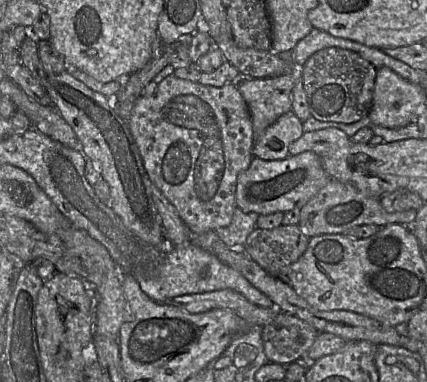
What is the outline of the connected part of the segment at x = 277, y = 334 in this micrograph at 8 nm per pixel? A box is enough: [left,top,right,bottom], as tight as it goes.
[262,310,318,366]

